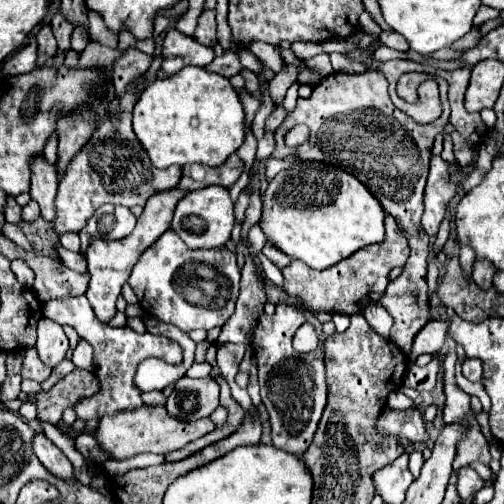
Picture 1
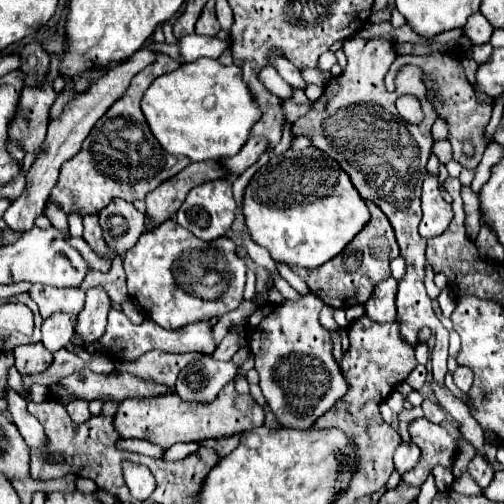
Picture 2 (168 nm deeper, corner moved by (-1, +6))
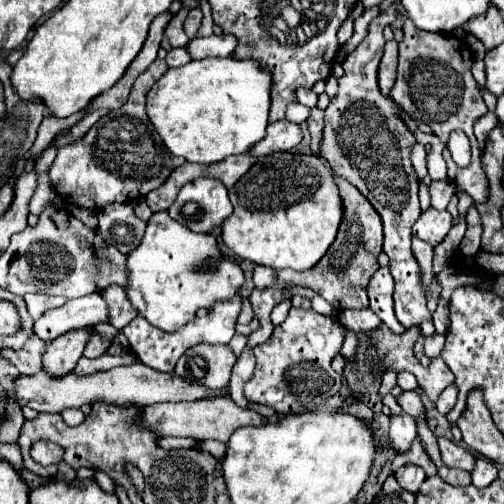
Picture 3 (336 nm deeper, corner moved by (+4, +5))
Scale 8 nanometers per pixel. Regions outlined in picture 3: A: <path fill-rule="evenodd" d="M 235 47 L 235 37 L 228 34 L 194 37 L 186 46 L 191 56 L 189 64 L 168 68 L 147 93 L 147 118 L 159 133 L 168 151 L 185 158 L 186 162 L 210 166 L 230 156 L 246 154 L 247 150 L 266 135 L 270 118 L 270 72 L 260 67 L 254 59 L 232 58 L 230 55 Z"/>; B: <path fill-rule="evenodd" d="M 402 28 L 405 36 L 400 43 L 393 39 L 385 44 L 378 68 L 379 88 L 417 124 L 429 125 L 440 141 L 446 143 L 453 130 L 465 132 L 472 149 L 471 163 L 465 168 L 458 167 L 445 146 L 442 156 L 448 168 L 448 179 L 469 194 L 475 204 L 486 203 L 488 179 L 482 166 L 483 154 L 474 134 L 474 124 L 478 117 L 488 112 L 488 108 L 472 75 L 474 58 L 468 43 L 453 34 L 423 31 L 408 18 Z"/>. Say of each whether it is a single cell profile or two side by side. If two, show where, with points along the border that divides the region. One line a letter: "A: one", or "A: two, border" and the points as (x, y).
A: two, border (230, 56), (205, 57), (191, 60)
B: two, border (398, 43), (396, 74), (388, 95)

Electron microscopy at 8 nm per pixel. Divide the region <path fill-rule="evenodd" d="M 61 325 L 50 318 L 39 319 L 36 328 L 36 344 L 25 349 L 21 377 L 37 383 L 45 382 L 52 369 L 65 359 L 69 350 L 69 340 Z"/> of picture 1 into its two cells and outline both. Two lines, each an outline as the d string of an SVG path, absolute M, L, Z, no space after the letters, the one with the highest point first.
M42 317L39 319L34 347L41 362L52 369L61 363L70 348L67 339L61 325L56 324L50 318Z
M35 347L25 349L25 356L22 362L21 377L22 379L30 379L37 383L45 382L51 376L52 368L46 366L39 359Z

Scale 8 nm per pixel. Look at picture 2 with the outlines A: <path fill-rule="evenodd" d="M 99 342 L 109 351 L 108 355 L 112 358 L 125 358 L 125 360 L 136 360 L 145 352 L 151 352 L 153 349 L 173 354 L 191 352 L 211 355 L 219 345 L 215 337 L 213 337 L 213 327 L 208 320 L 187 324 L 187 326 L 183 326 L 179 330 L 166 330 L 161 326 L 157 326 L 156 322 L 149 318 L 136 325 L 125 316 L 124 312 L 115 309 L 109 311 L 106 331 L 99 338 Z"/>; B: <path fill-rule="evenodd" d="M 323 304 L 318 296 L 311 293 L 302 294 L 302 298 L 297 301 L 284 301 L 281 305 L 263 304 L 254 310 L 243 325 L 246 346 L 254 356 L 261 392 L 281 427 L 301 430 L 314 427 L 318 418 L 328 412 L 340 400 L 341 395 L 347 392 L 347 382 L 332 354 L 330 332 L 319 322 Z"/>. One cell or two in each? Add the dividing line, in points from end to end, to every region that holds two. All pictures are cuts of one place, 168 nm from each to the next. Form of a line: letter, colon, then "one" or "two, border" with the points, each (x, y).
A: one
B: one

